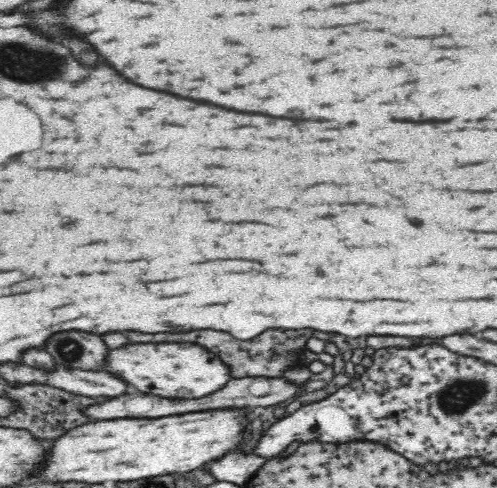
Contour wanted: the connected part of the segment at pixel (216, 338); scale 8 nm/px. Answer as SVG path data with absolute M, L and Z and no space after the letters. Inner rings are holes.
M270 328L256 336L254 340L234 340L228 332L216 332L216 330L194 330L194 332L184 332L184 334L142 334L142 332L126 332L128 340L132 344L136 342L194 342L216 354L228 368L234 378L246 378L246 376L268 376L276 378L282 376L290 366L294 366L292 356L300 352L306 344L306 340L312 336L312 330L300 328L300 330L280 330L280 328Z

